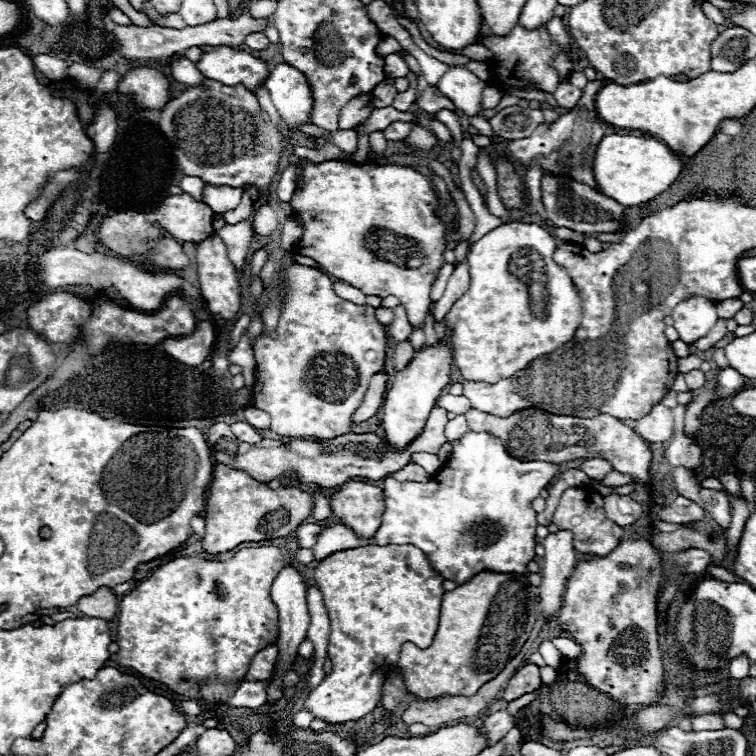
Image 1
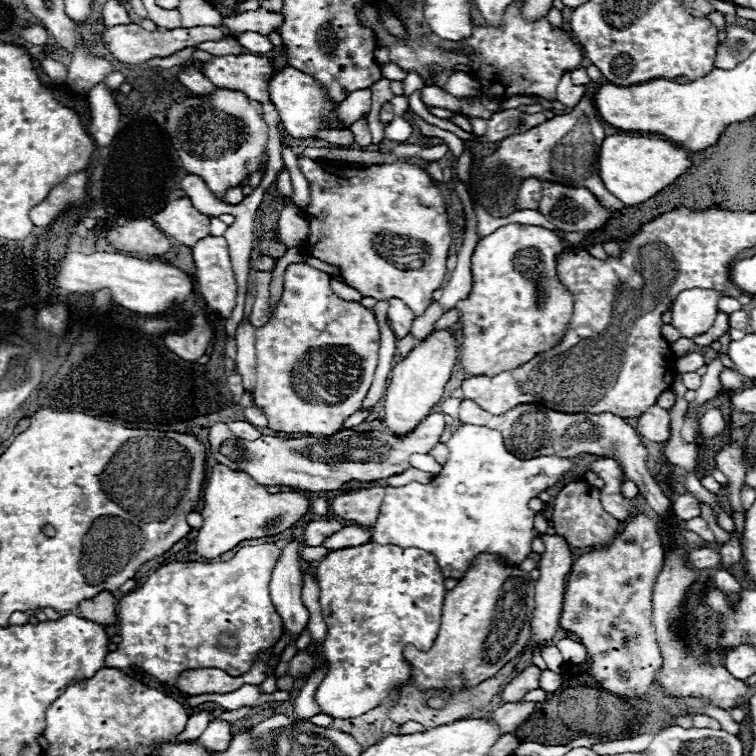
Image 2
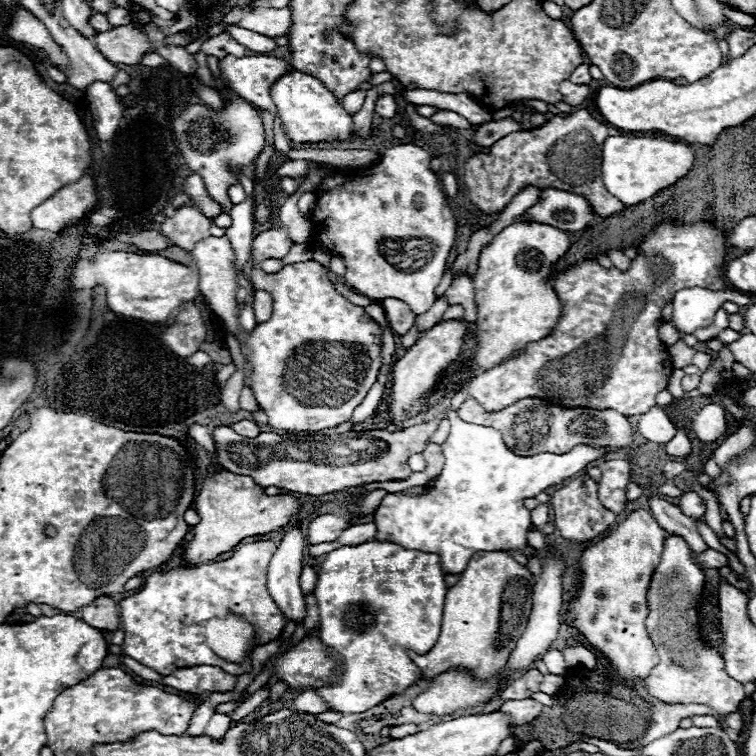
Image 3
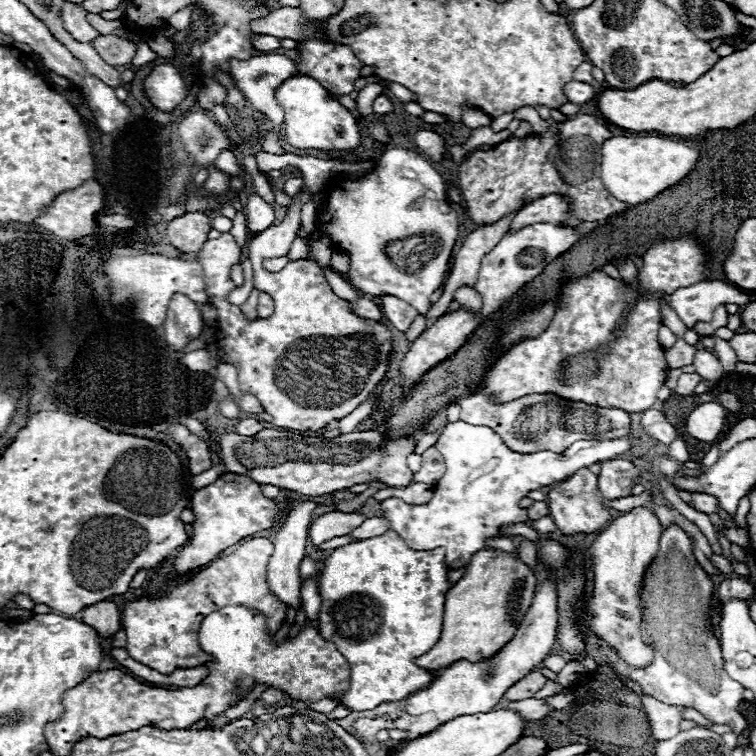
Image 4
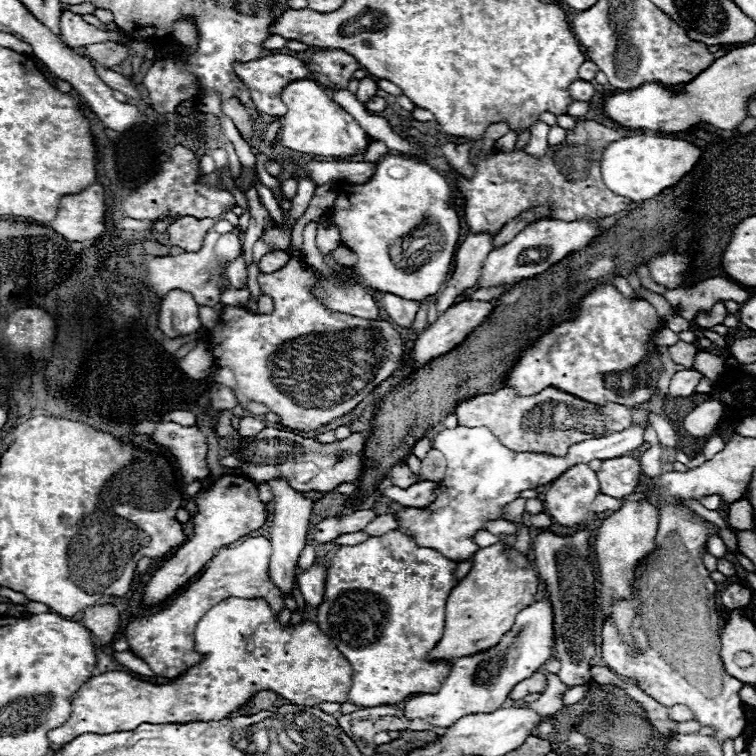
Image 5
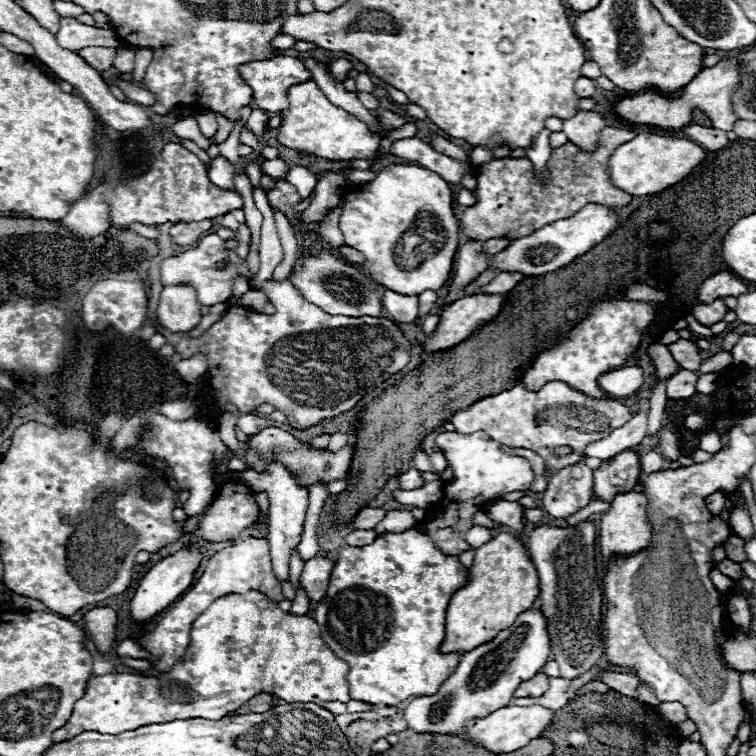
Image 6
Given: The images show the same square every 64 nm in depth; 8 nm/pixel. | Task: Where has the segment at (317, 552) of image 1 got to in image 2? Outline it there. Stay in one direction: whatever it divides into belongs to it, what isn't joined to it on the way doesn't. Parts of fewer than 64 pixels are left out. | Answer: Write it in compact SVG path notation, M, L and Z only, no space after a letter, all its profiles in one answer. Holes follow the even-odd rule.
M344 526L342 530L338 530L336 534L328 536L322 546L326 546L328 550L336 550L336 548L346 548L346 546L356 546L356 544L366 544L372 538L372 530L368 528L360 528L360 526Z

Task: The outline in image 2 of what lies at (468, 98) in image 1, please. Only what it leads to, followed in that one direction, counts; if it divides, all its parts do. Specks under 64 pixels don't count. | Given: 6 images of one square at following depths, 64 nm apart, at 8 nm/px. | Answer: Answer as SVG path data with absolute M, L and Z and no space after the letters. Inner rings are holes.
M458 72L458 74L450 76L444 90L448 94L452 94L452 96L478 96L480 94L480 90L474 86L472 78L468 74L464 74L464 72Z

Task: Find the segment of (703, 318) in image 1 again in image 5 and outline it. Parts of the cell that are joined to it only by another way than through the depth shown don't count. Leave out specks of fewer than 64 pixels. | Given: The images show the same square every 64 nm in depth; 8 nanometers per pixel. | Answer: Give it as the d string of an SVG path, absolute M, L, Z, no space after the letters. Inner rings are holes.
M716 276L702 280L692 288L666 290L662 296L678 310L682 318L692 322L698 310L710 310L716 302L724 302L724 300L736 300L738 304L742 304L748 298L748 292L732 278Z

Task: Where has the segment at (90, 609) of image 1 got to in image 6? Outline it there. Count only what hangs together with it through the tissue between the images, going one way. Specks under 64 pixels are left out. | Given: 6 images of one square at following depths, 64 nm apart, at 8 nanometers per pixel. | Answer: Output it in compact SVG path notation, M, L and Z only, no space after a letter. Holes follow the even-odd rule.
M108 606L92 608L84 614L84 628L90 632L90 638L100 654L106 654L114 644L116 612Z

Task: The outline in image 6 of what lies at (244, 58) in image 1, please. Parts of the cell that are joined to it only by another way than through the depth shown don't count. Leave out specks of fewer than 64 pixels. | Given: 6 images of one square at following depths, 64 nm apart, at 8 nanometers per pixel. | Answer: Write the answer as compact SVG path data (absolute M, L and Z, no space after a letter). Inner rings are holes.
M274 56L272 60L248 62L238 70L254 90L256 108L274 114L288 108L290 86L312 80L310 70L292 56Z

